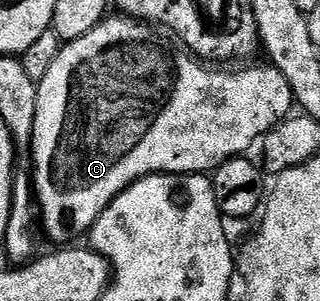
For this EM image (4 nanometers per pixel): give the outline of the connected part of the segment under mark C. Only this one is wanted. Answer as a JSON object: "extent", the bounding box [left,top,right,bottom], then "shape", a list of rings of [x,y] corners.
{"extent":[28,16,294,243],"shape":[[[107,16],[88,35],[63,44],[48,75],[37,82],[33,136],[28,142],[34,152],[32,193],[37,204],[42,204],[47,235],[62,241],[58,243],[69,242],[73,233],[89,231],[98,216],[140,178],[155,173],[205,174],[223,161],[245,154],[263,134],[291,116],[294,92],[273,65],[263,63],[230,74],[206,70],[193,56],[169,57],[157,49],[150,29],[149,24],[132,17]]]}

